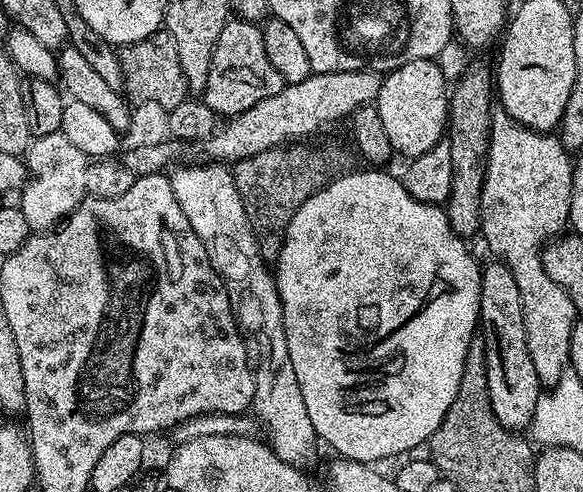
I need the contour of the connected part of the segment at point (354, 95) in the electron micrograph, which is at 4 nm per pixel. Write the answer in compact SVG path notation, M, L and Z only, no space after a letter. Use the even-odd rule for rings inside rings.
M373 69L335 71L332 74L312 73L302 82L287 84L278 94L264 98L257 105L231 117L215 135L203 143L207 159L214 162L235 162L268 149L281 147L294 136L318 131L342 116L349 117L360 107L367 107L381 90L383 77Z

